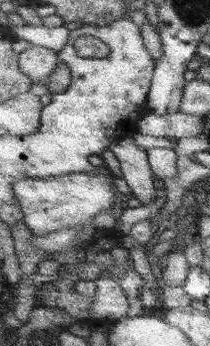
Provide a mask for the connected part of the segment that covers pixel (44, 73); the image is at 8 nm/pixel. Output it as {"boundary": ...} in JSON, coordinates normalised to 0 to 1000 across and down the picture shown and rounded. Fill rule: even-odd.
{"boundary":[[[157,130],[95,153],[95,194],[176,240],[233,225],[281,191],[276,153],[233,139]]]}

